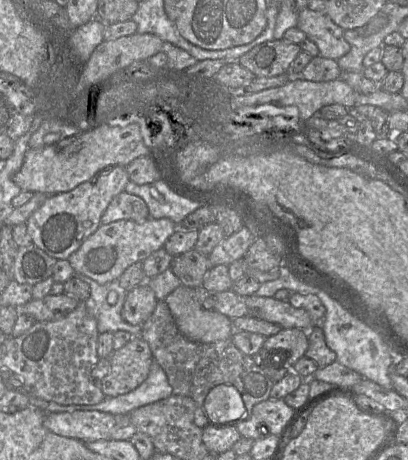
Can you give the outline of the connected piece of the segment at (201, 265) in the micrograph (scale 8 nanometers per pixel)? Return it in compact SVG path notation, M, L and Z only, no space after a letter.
M195 249L173 257L170 266L181 283L190 288L202 287L204 275L212 267L208 256Z

